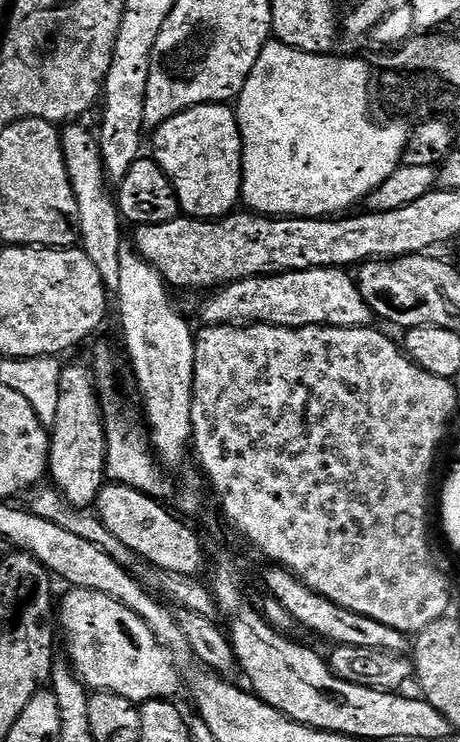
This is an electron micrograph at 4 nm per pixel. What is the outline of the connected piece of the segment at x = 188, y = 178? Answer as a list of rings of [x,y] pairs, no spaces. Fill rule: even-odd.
[[[227,103],[199,104],[184,112],[174,114],[166,122],[154,129],[150,136],[151,155],[156,165],[170,178],[174,190],[178,194],[181,213],[193,220],[221,220],[223,216],[231,216],[237,211],[242,197],[240,187],[244,181],[242,174],[242,156],[244,143],[240,137],[240,123],[236,121],[236,113]]]

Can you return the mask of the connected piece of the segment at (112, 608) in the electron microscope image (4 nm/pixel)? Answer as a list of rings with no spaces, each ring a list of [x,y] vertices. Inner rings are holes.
[[[72,588],[65,594],[61,604],[59,601],[58,624],[62,629],[63,639],[64,636],[68,639],[67,655],[70,657],[70,663],[89,689],[113,692],[133,702],[168,700],[179,690],[180,672],[168,657],[169,649],[156,639],[150,626],[146,626],[146,622],[142,622],[142,618],[138,618],[134,610],[122,606],[122,602],[94,590]]]

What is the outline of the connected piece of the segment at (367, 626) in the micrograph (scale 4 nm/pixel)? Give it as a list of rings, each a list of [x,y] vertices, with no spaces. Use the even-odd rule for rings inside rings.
[[[268,566],[264,572],[264,588],[271,599],[278,601],[288,616],[316,636],[324,640],[333,640],[333,645],[366,646],[370,650],[386,650],[387,652],[407,653],[410,640],[405,633],[394,630],[390,626],[382,626],[382,622],[374,622],[374,618],[366,618],[362,614],[354,614],[334,602],[330,598],[322,598],[310,586],[306,586],[287,568]]]

